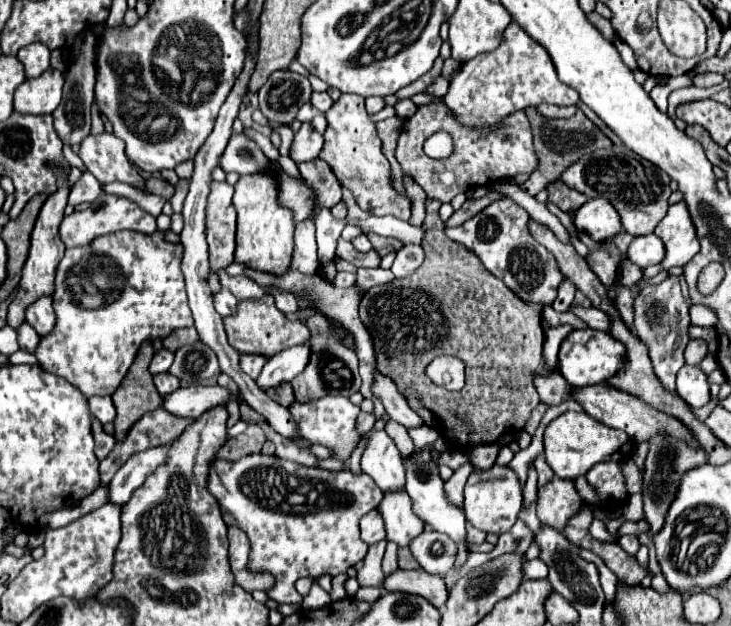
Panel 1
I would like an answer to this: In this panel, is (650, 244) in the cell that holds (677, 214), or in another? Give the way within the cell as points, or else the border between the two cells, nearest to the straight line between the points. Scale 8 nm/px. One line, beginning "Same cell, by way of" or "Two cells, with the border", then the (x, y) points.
Two cells, with the border (654, 232), (660, 239), (662, 239), (666, 248), (665, 259), (659, 265), (655, 266)

